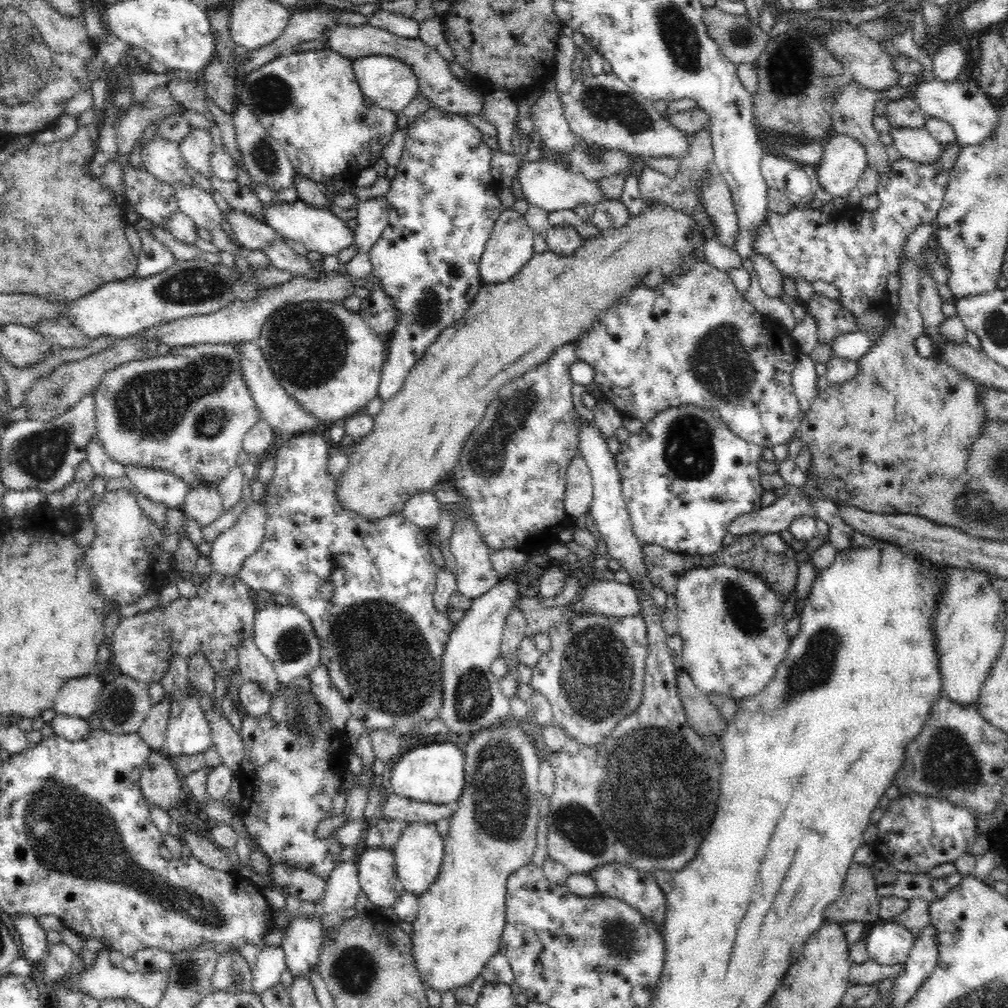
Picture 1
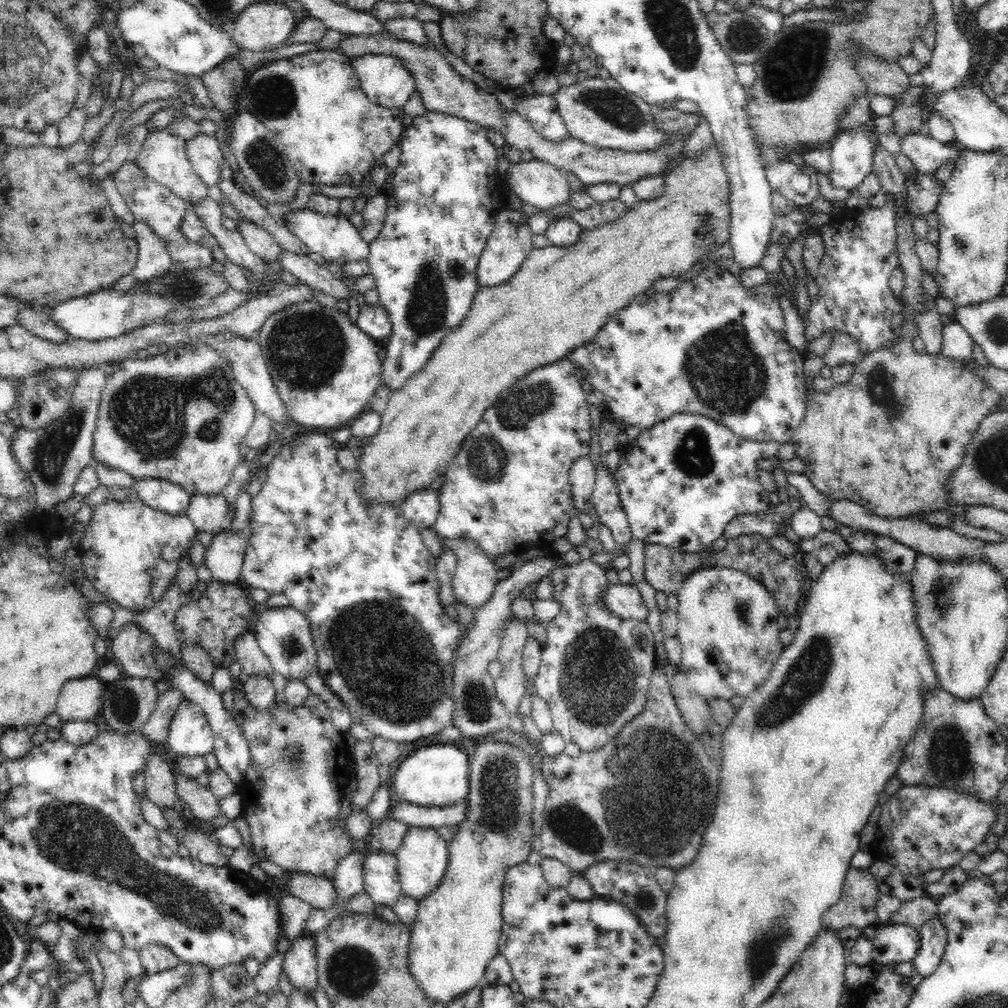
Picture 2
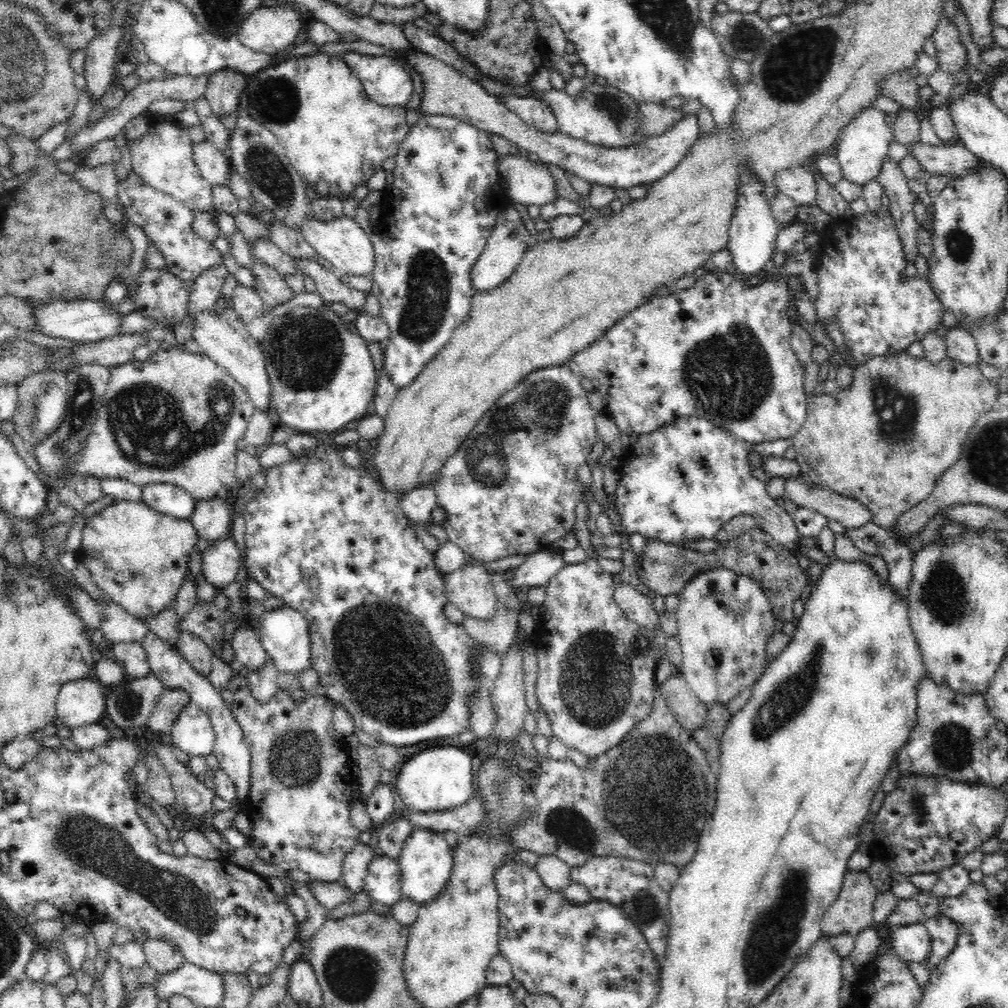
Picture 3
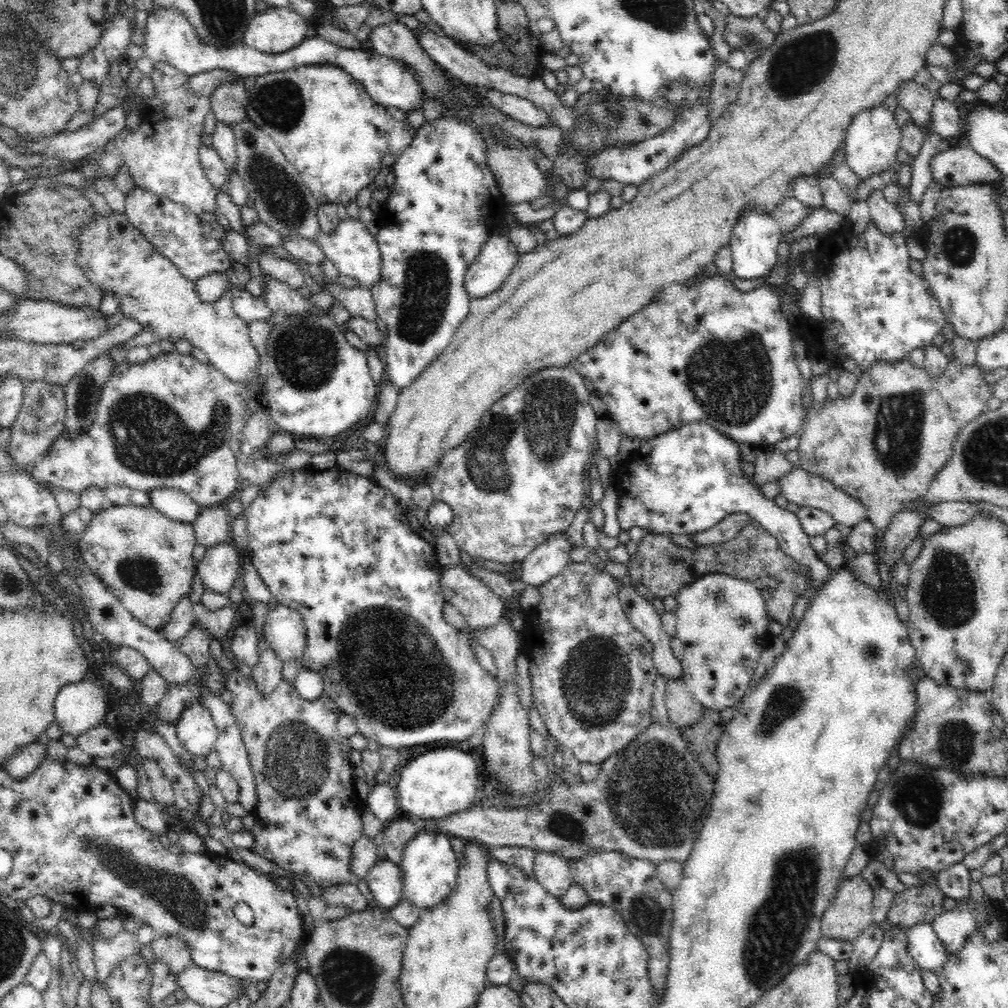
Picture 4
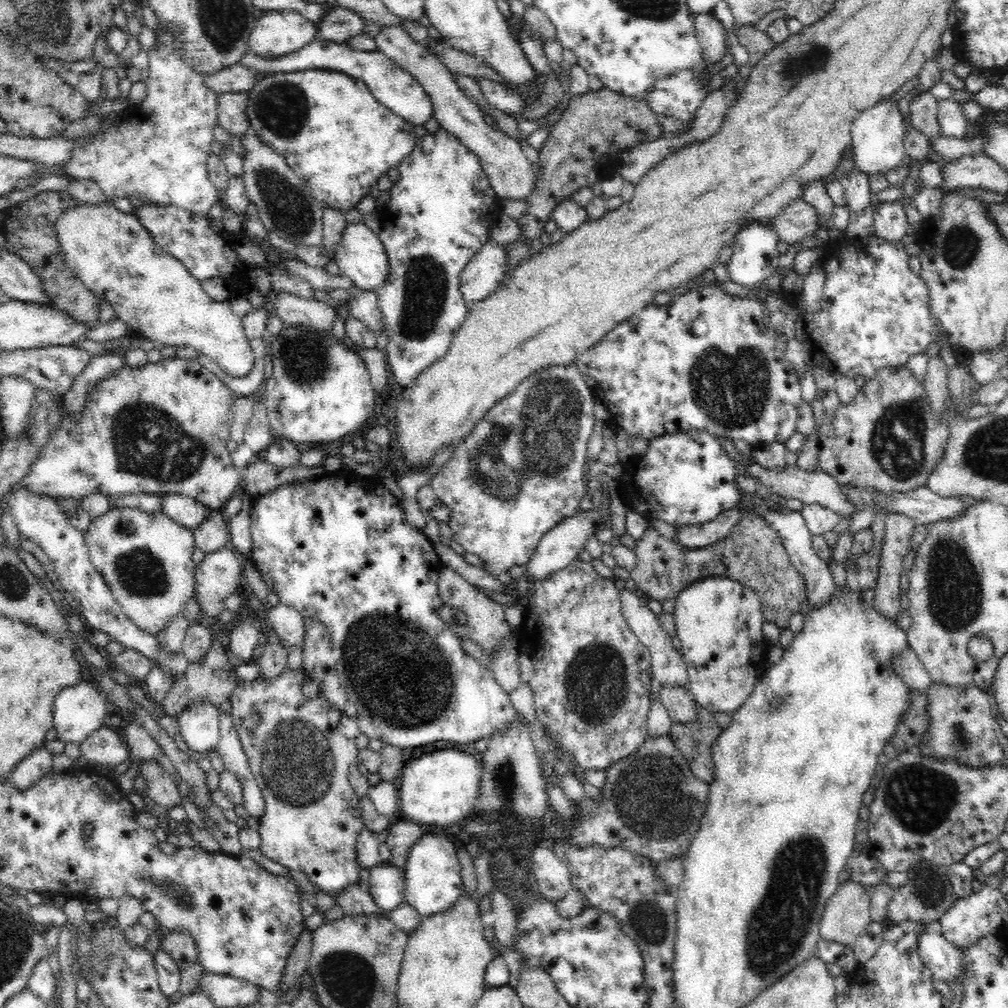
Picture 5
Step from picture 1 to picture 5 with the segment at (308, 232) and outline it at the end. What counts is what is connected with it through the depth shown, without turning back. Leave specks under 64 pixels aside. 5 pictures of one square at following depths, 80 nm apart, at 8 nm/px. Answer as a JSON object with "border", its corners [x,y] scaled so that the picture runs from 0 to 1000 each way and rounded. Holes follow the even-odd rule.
{"border":[[[360,221],[346,222],[341,228],[339,244],[331,248],[331,259],[335,263],[336,272],[347,275],[351,285],[359,288],[372,289],[383,280],[387,263],[385,263],[385,253],[376,233],[373,233],[367,226]]]}

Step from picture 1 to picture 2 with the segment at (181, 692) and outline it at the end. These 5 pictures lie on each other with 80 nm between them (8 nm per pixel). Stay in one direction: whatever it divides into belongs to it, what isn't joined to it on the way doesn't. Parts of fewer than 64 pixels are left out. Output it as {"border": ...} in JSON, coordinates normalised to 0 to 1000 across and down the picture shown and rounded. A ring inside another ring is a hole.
{"border":[[[171,576],[163,586],[161,593],[154,597],[148,604],[141,607],[132,607],[117,599],[117,597],[105,592],[104,598],[111,603],[113,612],[109,617],[109,626],[119,626],[121,621],[127,617],[137,617],[149,630],[155,634],[158,643],[166,647],[173,656],[182,659],[180,639],[175,633],[173,625],[174,605],[182,600],[182,593],[179,590],[179,580]],[[184,691],[172,710],[165,734],[176,750],[203,750],[212,741],[212,728],[203,707]]]}

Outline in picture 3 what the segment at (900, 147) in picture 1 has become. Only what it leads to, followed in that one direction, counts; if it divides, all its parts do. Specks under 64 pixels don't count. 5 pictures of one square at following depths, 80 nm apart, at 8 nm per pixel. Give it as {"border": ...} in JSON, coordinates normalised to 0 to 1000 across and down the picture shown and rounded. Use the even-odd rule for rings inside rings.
{"border":[[[911,140],[904,143],[900,150],[911,159],[911,163],[921,173],[940,174],[941,179],[954,177],[962,168],[973,166],[973,161],[976,160],[948,141],[923,146]]]}

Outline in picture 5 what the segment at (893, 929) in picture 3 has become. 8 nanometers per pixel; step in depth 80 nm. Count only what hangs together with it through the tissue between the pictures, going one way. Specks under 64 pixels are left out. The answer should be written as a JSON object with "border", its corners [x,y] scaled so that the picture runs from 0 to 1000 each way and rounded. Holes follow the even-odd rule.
{"border":[[[926,913],[918,917],[911,934],[910,945],[915,956],[924,962],[927,971],[940,976],[957,965],[955,942],[938,934],[933,925],[932,914]]]}

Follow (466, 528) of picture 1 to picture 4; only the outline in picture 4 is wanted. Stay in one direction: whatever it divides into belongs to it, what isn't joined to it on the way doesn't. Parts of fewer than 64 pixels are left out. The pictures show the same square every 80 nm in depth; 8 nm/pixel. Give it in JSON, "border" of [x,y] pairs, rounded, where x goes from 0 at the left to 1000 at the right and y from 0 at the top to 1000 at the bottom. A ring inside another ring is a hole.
{"border":[[[460,563],[439,563],[437,581],[442,597],[460,610],[468,626],[490,621],[497,614],[499,597]]]}

